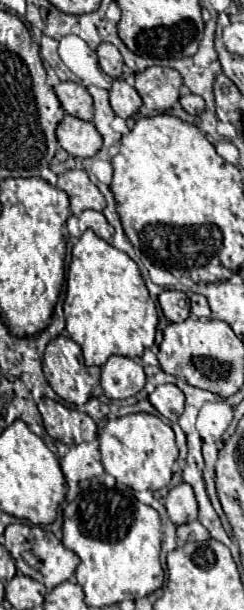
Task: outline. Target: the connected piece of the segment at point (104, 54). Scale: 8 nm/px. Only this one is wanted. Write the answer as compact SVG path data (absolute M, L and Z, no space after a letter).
M101 43L101 45L97 47L97 57L99 57L101 69L103 69L109 77L119 79L119 77L123 75L125 63L123 63L123 57L121 57L121 53L117 51L115 45L111 45L111 43Z

